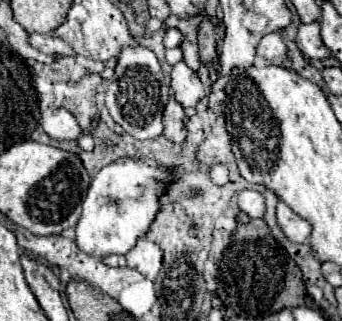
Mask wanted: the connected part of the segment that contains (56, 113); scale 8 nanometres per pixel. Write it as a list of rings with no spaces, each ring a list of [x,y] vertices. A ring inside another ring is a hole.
[[[64,107],[42,113],[40,125],[52,139],[78,139],[82,133],[74,115]]]

